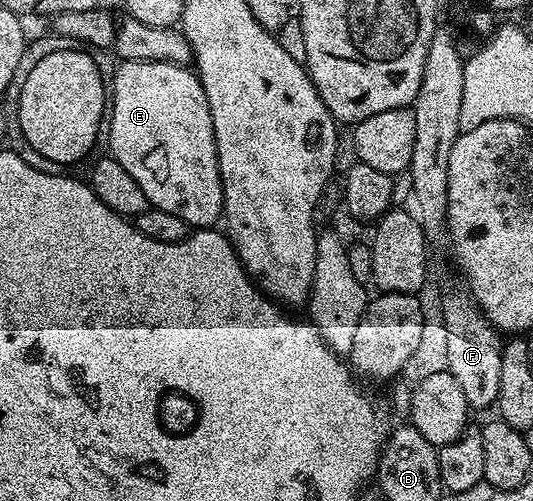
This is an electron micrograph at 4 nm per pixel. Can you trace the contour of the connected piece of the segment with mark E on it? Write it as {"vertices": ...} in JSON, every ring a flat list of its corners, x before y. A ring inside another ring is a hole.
{"vertices":[[121,62,110,90,114,97,109,141,111,158,116,159,134,181,138,181,151,206,166,209,166,213,174,213,174,217,182,217,192,229,208,229,219,224,224,214,224,186,220,180,210,105,199,74,178,63]]}

